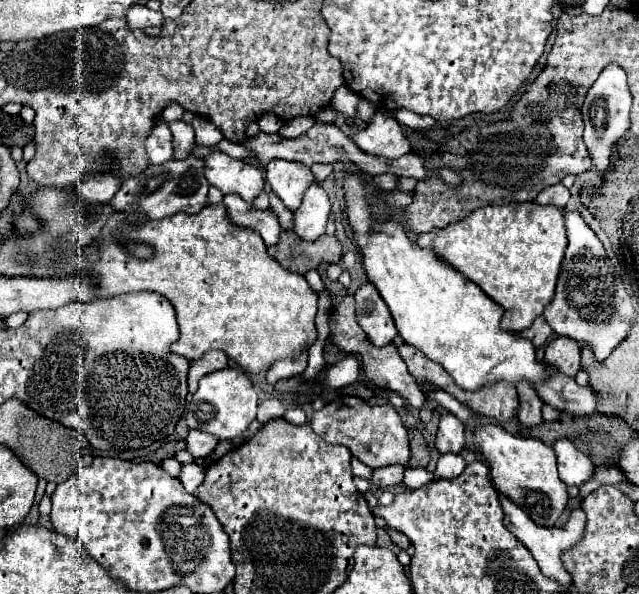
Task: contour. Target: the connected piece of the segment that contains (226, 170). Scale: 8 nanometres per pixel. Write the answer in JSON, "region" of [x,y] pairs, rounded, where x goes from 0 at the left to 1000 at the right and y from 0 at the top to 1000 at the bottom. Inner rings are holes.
{"region":[[[343,251],[330,254],[318,268],[318,278],[321,298],[330,311],[346,318],[346,325],[371,325],[390,342],[415,311],[412,291],[399,278],[390,271],[365,268]]]}

